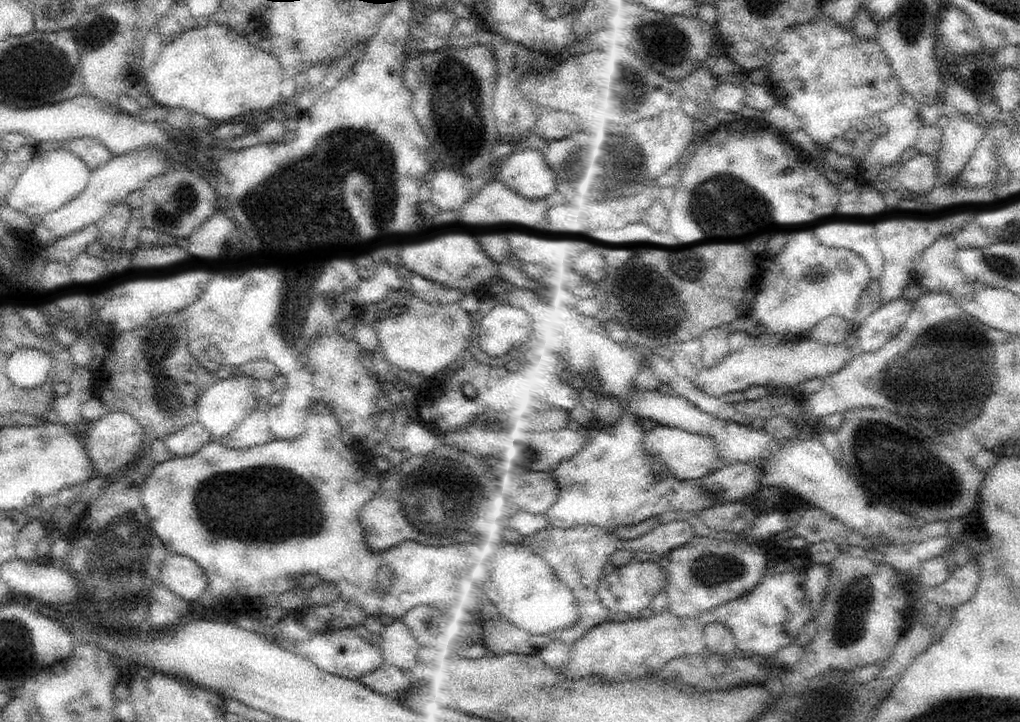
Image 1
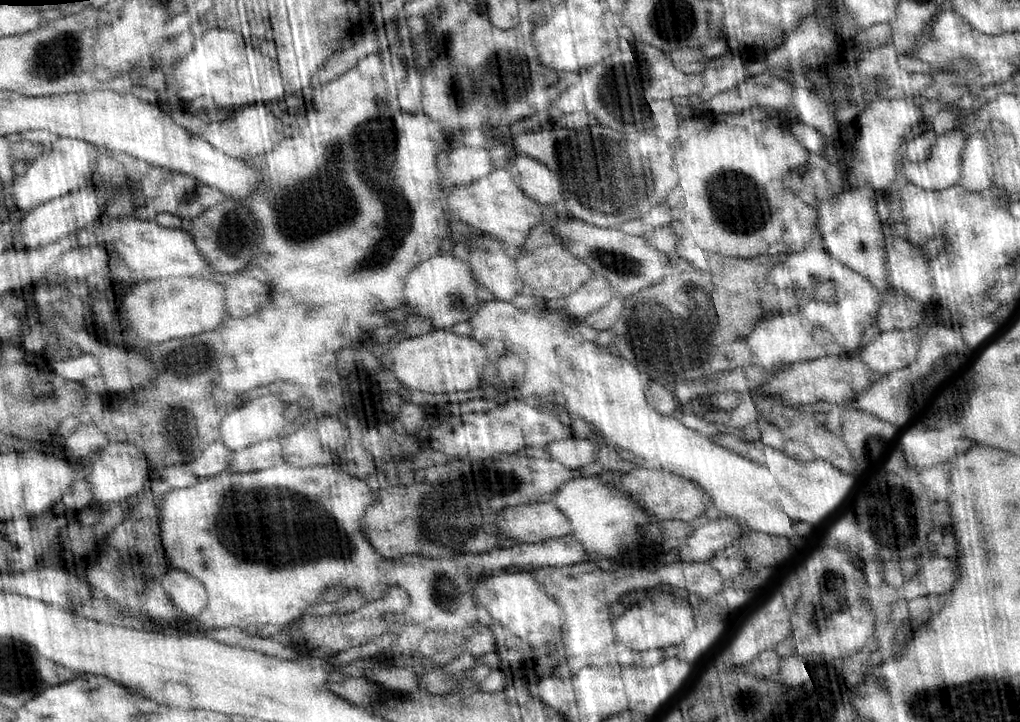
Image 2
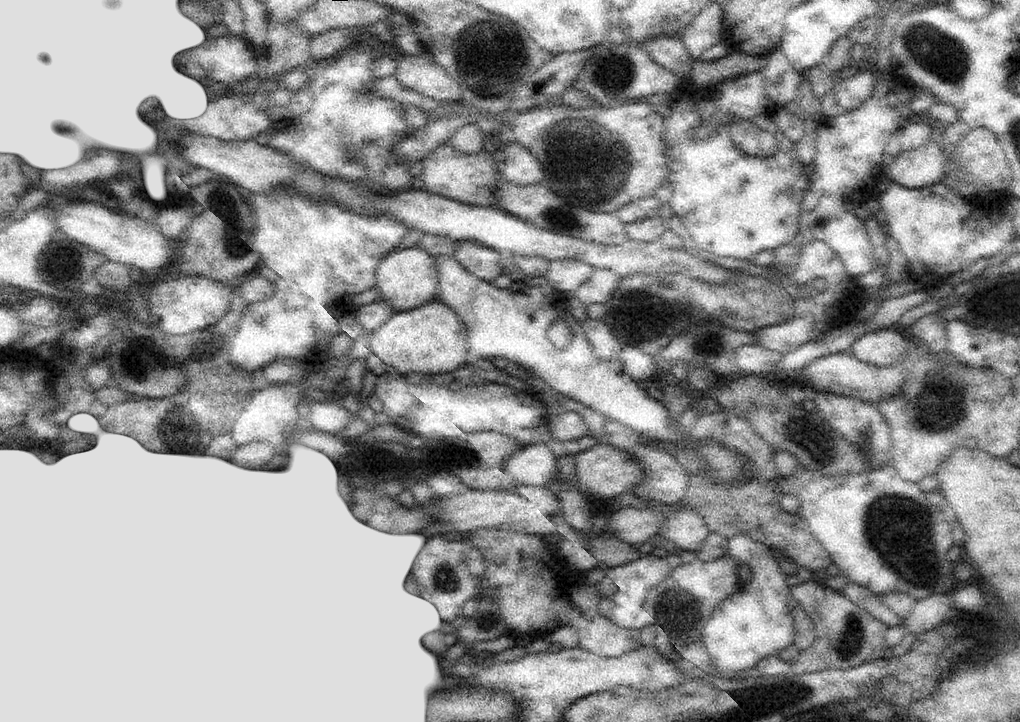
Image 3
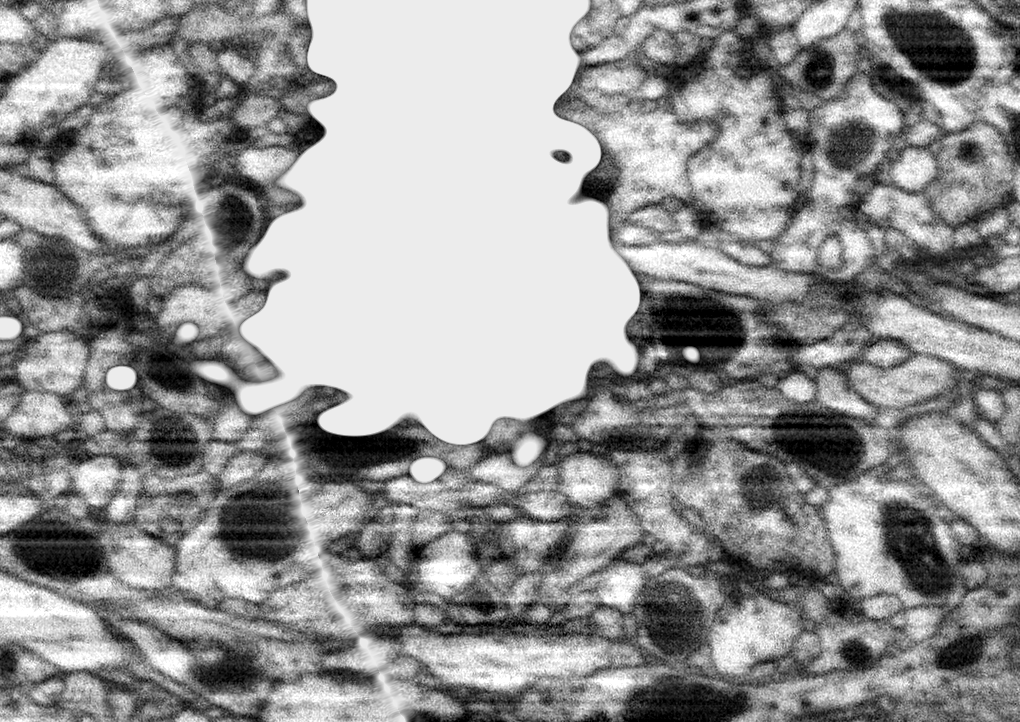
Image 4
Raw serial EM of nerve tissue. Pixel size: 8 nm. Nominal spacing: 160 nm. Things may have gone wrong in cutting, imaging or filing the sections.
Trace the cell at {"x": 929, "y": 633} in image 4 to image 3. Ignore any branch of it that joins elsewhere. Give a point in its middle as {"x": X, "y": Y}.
{"x": 929, "y": 614}

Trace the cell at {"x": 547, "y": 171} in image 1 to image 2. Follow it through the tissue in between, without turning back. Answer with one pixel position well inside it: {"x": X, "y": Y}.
{"x": 533, "y": 178}

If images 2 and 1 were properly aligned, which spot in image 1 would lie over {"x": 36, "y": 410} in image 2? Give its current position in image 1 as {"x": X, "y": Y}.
{"x": 27, "y": 385}

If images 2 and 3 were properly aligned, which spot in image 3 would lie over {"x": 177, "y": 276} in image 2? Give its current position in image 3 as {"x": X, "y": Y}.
{"x": 179, "y": 269}

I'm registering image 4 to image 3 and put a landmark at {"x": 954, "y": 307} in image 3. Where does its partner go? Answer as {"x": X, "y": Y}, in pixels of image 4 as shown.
{"x": 959, "y": 306}

